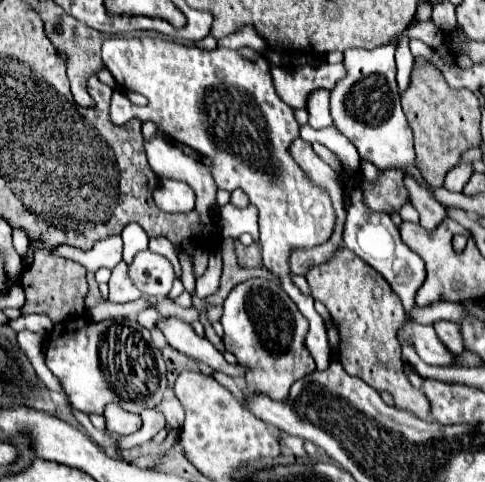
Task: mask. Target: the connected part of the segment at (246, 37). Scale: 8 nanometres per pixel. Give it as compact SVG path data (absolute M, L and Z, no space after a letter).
M247 26L247 28L239 28L237 32L225 36L219 40L221 46L227 46L227 48L243 48L243 46L249 46L253 50L259 50L261 54L267 50L267 42L265 38L253 28L253 26Z

